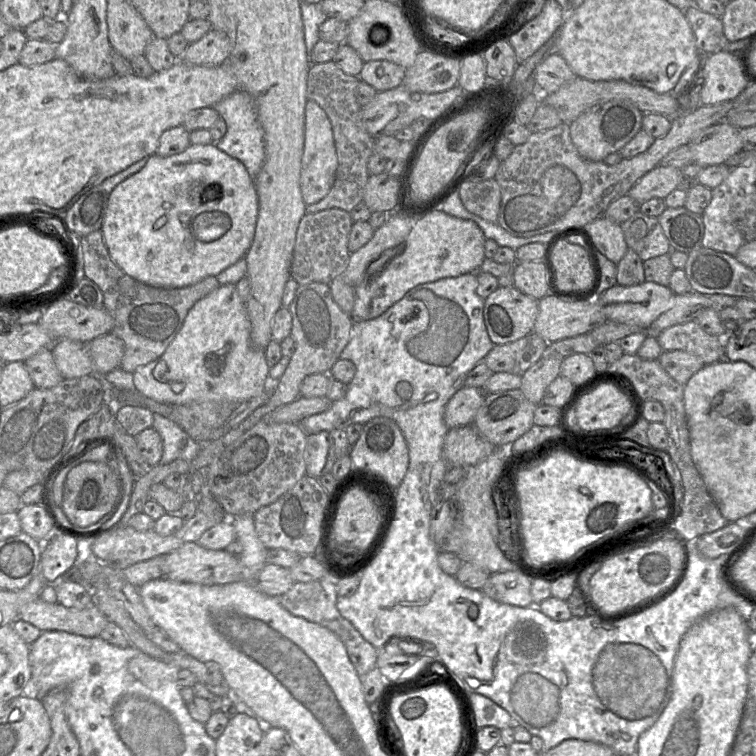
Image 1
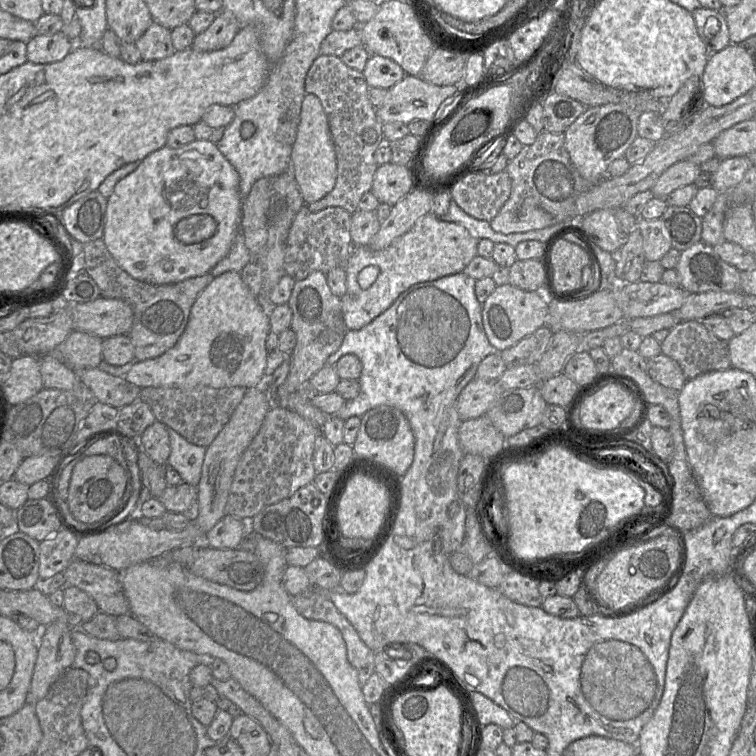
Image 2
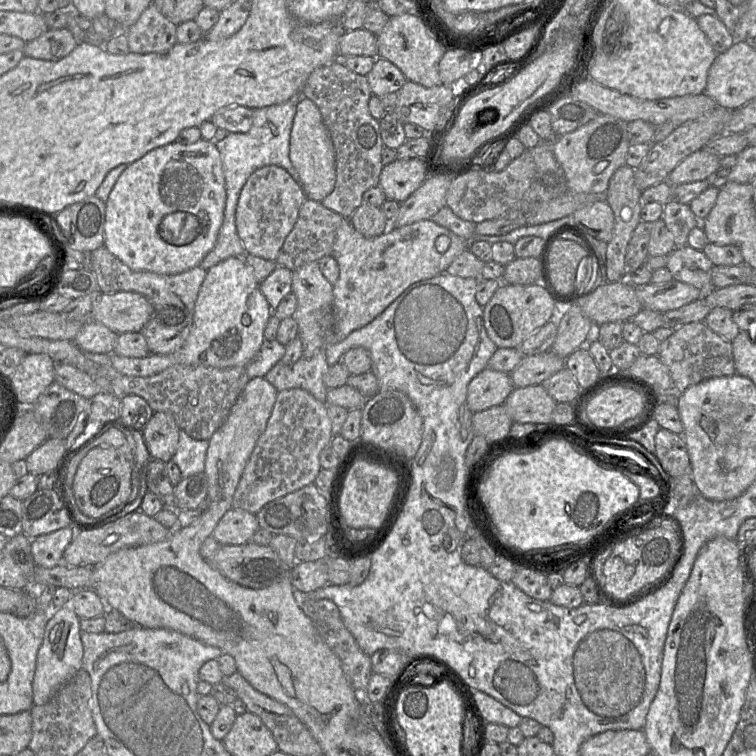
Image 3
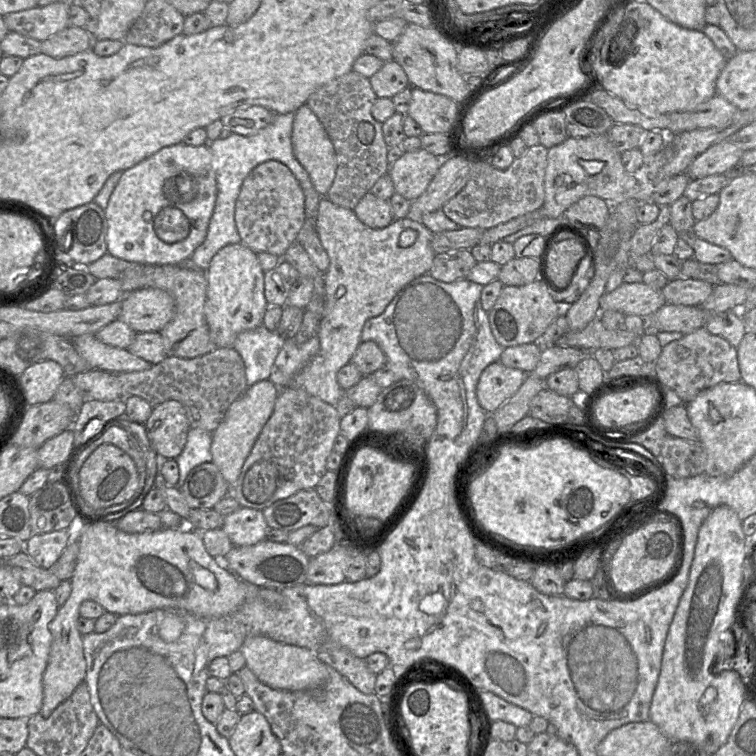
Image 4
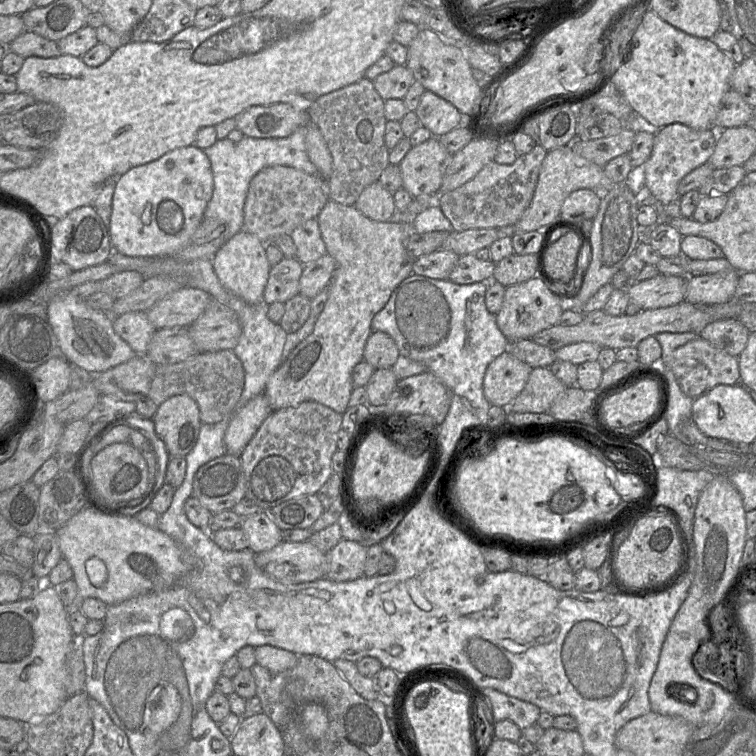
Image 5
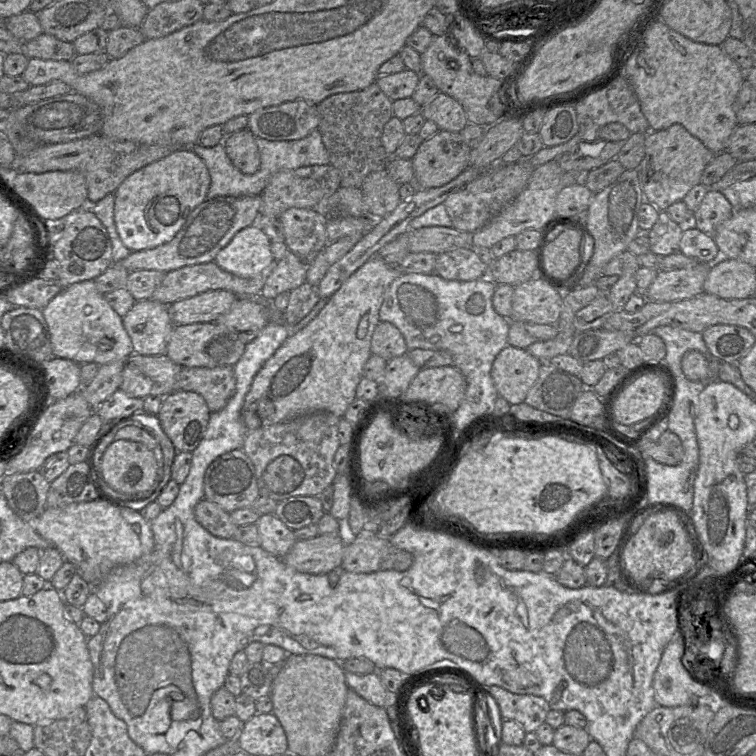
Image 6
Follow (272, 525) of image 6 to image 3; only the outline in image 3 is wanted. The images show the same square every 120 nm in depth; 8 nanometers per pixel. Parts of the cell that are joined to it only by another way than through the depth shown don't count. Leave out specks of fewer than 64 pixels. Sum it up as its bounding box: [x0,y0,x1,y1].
[212,507,259,545]

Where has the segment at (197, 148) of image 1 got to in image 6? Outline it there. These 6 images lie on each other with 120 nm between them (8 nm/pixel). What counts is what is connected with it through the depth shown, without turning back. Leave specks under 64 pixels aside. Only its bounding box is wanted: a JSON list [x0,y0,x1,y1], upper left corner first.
[114,148,210,252]

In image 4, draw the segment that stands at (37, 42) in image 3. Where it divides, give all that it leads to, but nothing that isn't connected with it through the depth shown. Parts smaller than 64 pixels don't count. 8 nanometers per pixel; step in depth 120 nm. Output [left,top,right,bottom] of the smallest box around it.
[41,26,93,59]

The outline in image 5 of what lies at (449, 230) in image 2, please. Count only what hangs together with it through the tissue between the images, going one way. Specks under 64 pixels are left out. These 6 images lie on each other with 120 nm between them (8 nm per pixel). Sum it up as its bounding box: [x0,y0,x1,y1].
[264,200,417,414]

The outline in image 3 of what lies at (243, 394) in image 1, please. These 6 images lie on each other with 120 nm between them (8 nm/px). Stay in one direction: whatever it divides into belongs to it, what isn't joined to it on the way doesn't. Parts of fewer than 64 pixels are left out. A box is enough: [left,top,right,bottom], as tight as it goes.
[111,257,273,376]

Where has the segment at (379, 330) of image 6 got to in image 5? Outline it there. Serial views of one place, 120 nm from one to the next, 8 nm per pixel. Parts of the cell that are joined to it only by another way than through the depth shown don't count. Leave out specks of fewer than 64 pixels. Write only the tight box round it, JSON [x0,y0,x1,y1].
[364,332,400,369]

